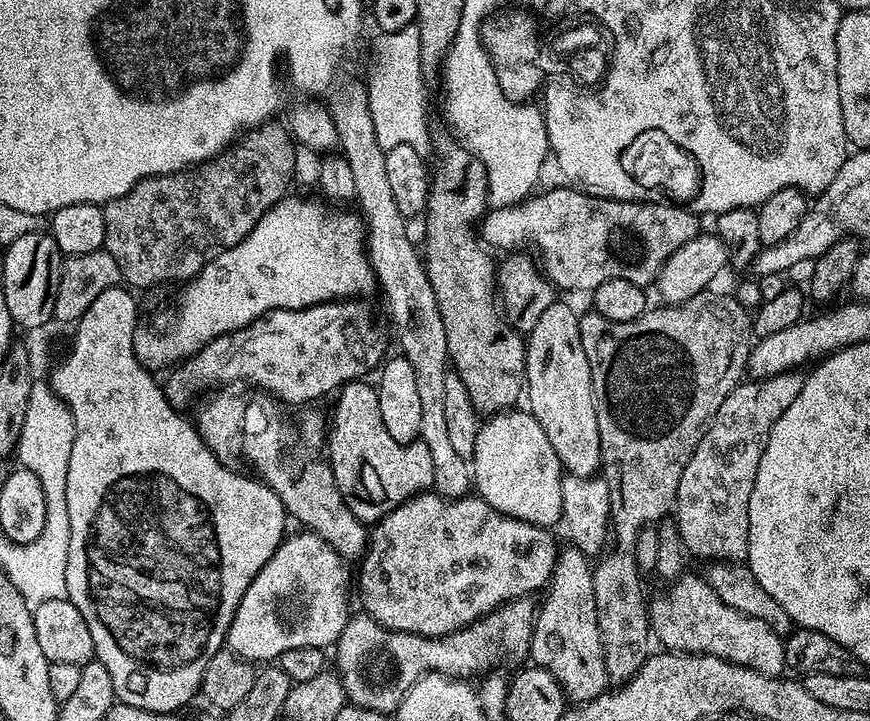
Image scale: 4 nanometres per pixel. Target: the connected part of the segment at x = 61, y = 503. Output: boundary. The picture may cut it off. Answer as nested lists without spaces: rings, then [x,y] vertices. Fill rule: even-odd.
[[[32,383],[14,459],[19,467],[25,468],[34,474],[34,478],[38,478],[38,482],[42,482],[42,494],[46,498],[46,520],[56,520],[56,516],[70,516],[70,510],[66,507],[66,473],[70,471],[70,450],[74,450],[75,433],[72,412],[66,402],[56,395],[51,383]]]

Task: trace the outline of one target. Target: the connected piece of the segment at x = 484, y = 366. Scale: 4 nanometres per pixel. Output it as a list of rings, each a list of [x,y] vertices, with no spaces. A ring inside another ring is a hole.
[[[452,138],[442,141],[436,152],[440,155],[440,165],[437,168],[435,165],[430,176],[426,209],[428,229],[424,232],[424,248],[422,244],[424,269],[428,271],[428,281],[436,292],[440,317],[444,319],[446,326],[446,346],[451,367],[462,378],[462,382],[466,382],[466,390],[470,390],[470,402],[474,402],[477,413],[495,414],[511,409],[515,405],[512,403],[519,396],[521,399],[525,391],[526,340],[502,315],[494,295],[494,289],[497,287],[497,261],[492,261],[493,253],[481,243],[474,228],[468,225],[479,225],[490,208],[484,164]]]

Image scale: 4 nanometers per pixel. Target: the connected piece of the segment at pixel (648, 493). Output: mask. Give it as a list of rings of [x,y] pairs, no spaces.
[[[713,290],[699,292],[694,298],[690,298],[681,304],[669,304],[667,306],[649,307],[647,312],[642,313],[638,318],[630,322],[610,322],[610,318],[602,318],[595,310],[588,310],[580,316],[580,337],[582,338],[582,350],[586,350],[586,358],[590,362],[590,374],[594,386],[594,398],[596,399],[596,413],[598,414],[598,438],[600,439],[600,466],[606,486],[610,486],[610,544],[599,557],[600,565],[597,563],[592,569],[592,581],[594,582],[594,602],[598,606],[598,630],[602,634],[602,650],[606,658],[606,674],[613,685],[619,686],[625,680],[631,679],[639,668],[646,662],[650,655],[648,649],[648,636],[650,640],[650,600],[644,597],[644,584],[642,573],[636,565],[636,543],[638,534],[643,528],[655,525],[665,519],[673,511],[678,486],[682,478],[682,470],[686,470],[686,462],[694,454],[698,442],[702,442],[704,432],[709,424],[715,420],[718,414],[718,406],[726,402],[726,398],[737,384],[745,379],[748,367],[748,358],[752,351],[752,316],[749,309],[744,308],[736,300],[735,295],[719,296]]]

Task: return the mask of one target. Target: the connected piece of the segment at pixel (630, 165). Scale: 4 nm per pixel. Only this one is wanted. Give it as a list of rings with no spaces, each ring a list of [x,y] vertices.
[[[663,129],[645,130],[645,132],[637,133],[632,141],[621,149],[618,155],[620,168],[624,169],[625,175],[628,175],[629,178],[634,178],[634,182],[642,191],[654,188],[656,194],[670,194],[670,204],[686,209],[690,207],[690,202],[696,194],[696,168],[694,168],[694,162],[698,158],[692,152],[692,149],[688,149],[683,142],[673,140],[672,136],[668,132],[664,132]]]

